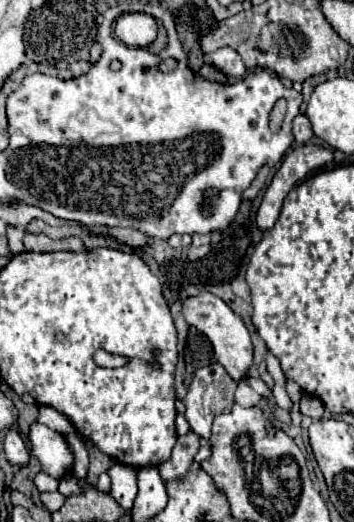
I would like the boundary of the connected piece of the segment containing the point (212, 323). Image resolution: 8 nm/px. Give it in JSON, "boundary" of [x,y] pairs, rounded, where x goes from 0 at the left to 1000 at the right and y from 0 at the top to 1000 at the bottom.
{"boundary":[[[568,557],[551,569],[517,573],[517,607],[534,623],[556,626],[568,638],[579,638],[590,646],[602,672],[607,672],[607,688],[636,703],[636,711],[664,730],[686,726],[698,703],[715,695],[715,657],[709,657],[709,642],[703,642],[698,626],[675,611],[675,603],[664,603],[653,596],[653,588],[613,565]]]}

